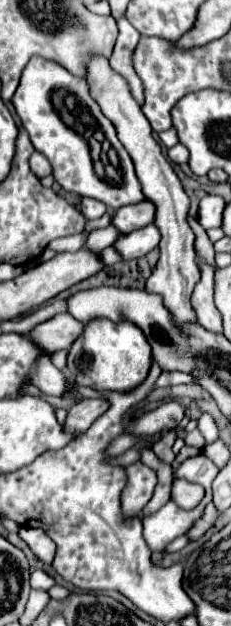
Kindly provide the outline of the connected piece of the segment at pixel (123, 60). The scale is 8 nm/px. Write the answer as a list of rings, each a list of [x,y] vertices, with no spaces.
[[[121,17],[117,21],[117,25],[119,25],[119,37],[117,37],[117,43],[115,43],[115,49],[113,49],[109,63],[129,83],[133,99],[139,105],[143,105],[143,85],[141,85],[139,77],[135,75],[133,65],[131,65],[131,55],[133,55],[133,49],[135,49],[141,35],[131,27],[131,23],[125,17]]]

